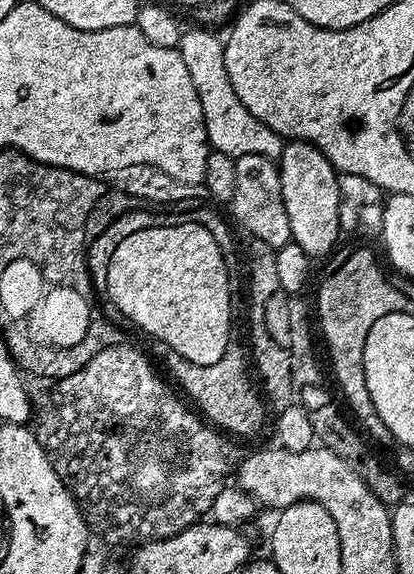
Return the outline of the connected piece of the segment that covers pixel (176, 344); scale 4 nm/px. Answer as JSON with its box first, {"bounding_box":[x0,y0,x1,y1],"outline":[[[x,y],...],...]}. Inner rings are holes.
{"bounding_box":[108,225,232,365],"outline":[[[199,225],[152,227],[148,231],[136,231],[136,235],[128,235],[128,239],[124,239],[124,243],[120,243],[120,247],[116,247],[116,251],[112,255],[112,263],[108,263],[108,297],[109,300],[116,303],[119,314],[123,318],[126,316],[128,320],[135,321],[144,332],[151,333],[154,341],[168,343],[168,347],[180,351],[180,355],[184,355],[184,359],[201,365],[216,363],[216,359],[224,356],[226,348],[232,344],[232,337],[230,337],[230,281],[232,281],[232,275],[226,269],[224,255],[220,251],[216,239],[212,239],[212,235],[208,235],[208,231],[204,231],[204,227]]]}

